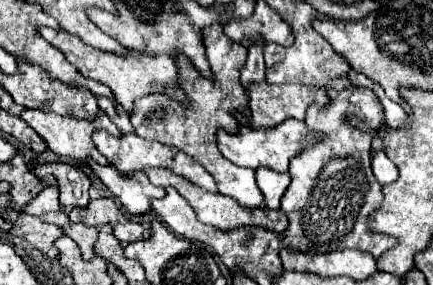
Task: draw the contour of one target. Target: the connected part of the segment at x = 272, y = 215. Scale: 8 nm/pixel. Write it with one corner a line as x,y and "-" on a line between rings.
150,169
146,173
146,177
156,187
174,187
192,205
192,209
196,211
196,215
202,223
206,223
210,227
216,227
220,231
232,231
232,229
240,229
240,227
264,227
264,229
274,231
274,233
284,233
288,229
288,219
280,209
278,211
272,211
272,209
244,209
234,199
224,197
220,193
208,193
208,191
196,187
194,183
190,183
188,179
182,179
182,177
174,175
168,169

